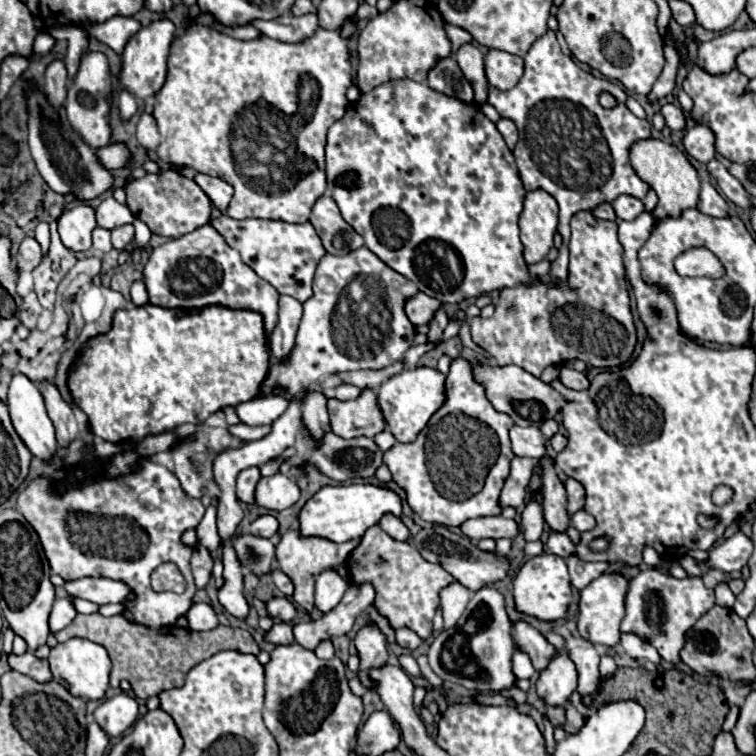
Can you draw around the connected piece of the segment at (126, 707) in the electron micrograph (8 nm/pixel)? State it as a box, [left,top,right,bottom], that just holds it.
[93,693,137,737]

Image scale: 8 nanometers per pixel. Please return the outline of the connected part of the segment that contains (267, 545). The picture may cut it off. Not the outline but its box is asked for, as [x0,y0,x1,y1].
[235,535,275,575]

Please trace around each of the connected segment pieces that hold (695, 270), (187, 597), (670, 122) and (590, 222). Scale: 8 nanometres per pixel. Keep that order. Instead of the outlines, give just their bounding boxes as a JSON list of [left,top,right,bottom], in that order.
[[675,247,725,279],[17,459,205,629],[661,103,687,131],[471,211,637,377]]

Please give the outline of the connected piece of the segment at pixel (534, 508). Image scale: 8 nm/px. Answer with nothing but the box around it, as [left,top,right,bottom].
[521,489,545,541]

